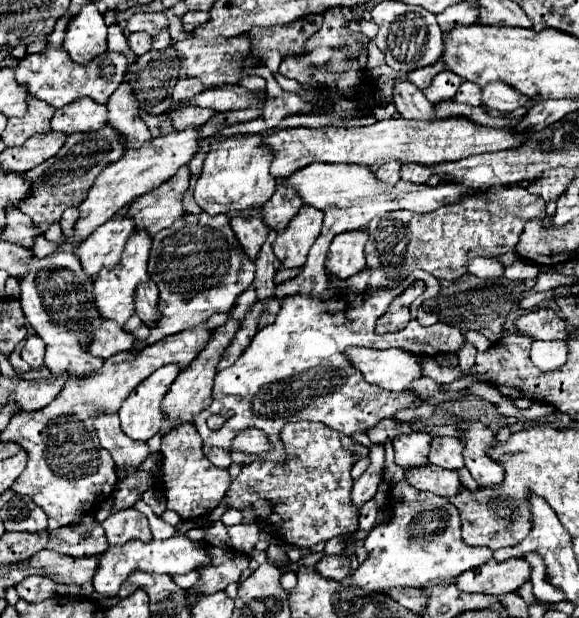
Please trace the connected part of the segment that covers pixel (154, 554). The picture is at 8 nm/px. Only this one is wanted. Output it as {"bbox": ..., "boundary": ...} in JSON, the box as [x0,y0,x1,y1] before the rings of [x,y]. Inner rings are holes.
{"bbox":[94,536,210,596],"boundary":[[[174,536],[168,540],[128,540],[122,546],[110,546],[102,556],[98,564],[98,572],[94,574],[94,590],[104,596],[116,596],[122,582],[134,574],[134,572],[156,572],[156,574],[168,574],[168,576],[178,576],[178,574],[188,574],[194,568],[210,566],[210,546],[204,542],[194,542],[188,536]]]}

